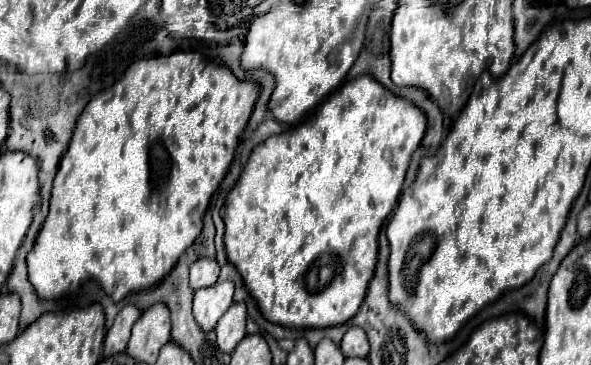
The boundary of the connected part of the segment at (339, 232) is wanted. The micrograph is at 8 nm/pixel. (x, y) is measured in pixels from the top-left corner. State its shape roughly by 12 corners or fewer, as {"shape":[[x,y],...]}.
{"shape":[[362,74],[252,150],[228,260],[268,322],[360,310],[426,132]]}

